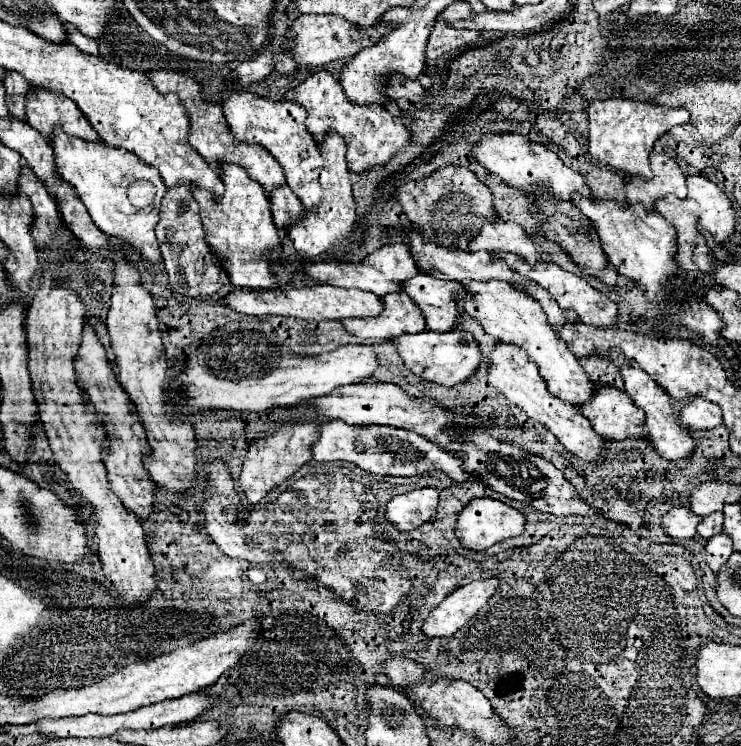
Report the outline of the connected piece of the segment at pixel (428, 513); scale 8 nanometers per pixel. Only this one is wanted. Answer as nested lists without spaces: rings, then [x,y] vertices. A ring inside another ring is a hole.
[[[435,488],[411,490],[389,500],[385,508],[385,520],[391,522],[399,532],[411,532],[435,518],[437,504],[439,492]]]

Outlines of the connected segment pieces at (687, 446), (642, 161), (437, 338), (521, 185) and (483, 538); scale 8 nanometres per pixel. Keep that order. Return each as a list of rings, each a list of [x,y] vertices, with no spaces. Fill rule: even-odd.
[[[611,350],[609,360],[613,360],[613,364],[621,370],[623,374],[623,380],[625,380],[625,392],[633,398],[635,406],[643,408],[645,410],[645,416],[647,416],[647,432],[649,432],[649,442],[653,444],[653,448],[659,452],[659,456],[671,460],[677,468],[685,468],[687,462],[691,460],[693,456],[693,450],[695,450],[695,440],[691,438],[691,434],[687,430],[683,430],[677,420],[675,420],[675,414],[673,414],[673,400],[669,398],[669,394],[659,386],[655,384],[655,380],[651,380],[651,376],[647,376],[647,372],[643,372],[633,360],[627,360],[623,356],[623,352],[619,350]]]
[[[609,98],[591,104],[589,118],[589,154],[601,162],[609,164],[615,170],[623,170],[629,176],[651,178],[649,170],[649,152],[653,150],[655,140],[671,130],[673,126],[683,126],[689,120],[685,108],[665,108],[661,104],[637,102],[627,98]]]
[[[451,328],[447,332],[423,330],[419,334],[403,334],[403,336],[397,336],[395,340],[391,340],[391,344],[395,344],[399,348],[401,360],[413,374],[421,376],[423,380],[437,382],[443,386],[453,386],[453,384],[459,384],[459,382],[471,378],[481,362],[479,344],[463,328]]]
[[[485,132],[477,146],[471,150],[471,154],[489,172],[495,172],[497,176],[501,176],[503,182],[523,190],[525,194],[533,194],[539,186],[545,186],[551,194],[563,200],[571,200],[573,192],[591,196],[591,190],[579,172],[573,172],[569,166],[565,166],[555,152],[547,150],[537,142],[527,140],[517,132]]]
[[[473,498],[457,516],[457,524],[455,524],[455,536],[459,538],[461,546],[467,550],[487,550],[489,546],[507,540],[511,536],[517,536],[523,532],[525,526],[525,516],[523,512],[495,500],[495,498]]]

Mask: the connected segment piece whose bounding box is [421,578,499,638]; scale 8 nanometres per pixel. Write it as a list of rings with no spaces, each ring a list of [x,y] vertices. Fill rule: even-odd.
[[[477,580],[451,592],[423,622],[421,632],[427,638],[449,638],[459,628],[463,628],[479,608],[493,596],[499,580]]]

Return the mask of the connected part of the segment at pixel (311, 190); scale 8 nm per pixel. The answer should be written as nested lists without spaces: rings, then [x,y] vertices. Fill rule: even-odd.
[[[223,86],[221,100],[223,100],[225,118],[231,126],[233,136],[241,142],[261,144],[263,148],[267,148],[275,156],[275,160],[281,164],[287,184],[299,196],[303,208],[313,210],[323,198],[321,184],[319,184],[319,170],[323,166],[323,158],[317,152],[317,142],[305,128],[307,112],[291,100],[261,98],[249,90],[235,92],[231,86]]]

